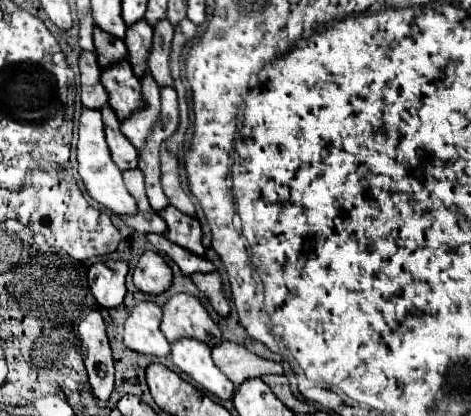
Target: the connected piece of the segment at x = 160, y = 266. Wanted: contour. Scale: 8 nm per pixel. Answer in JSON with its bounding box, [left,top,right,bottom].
[134,251,172,295]

